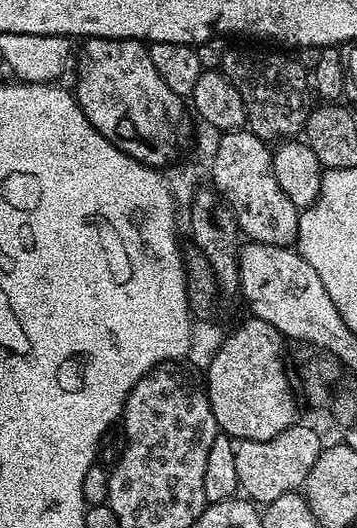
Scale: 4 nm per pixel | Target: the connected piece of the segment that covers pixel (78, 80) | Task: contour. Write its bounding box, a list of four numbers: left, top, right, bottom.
[73,37,188,166]

